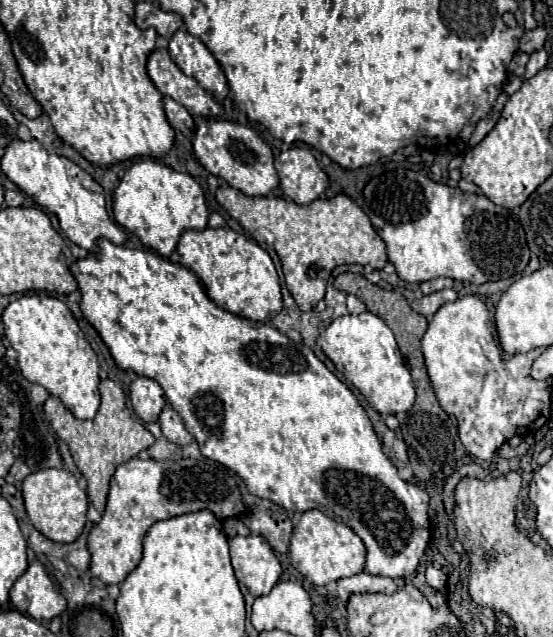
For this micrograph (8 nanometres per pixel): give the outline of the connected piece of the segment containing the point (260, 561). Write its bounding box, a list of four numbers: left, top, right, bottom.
[230,535,280,597]

